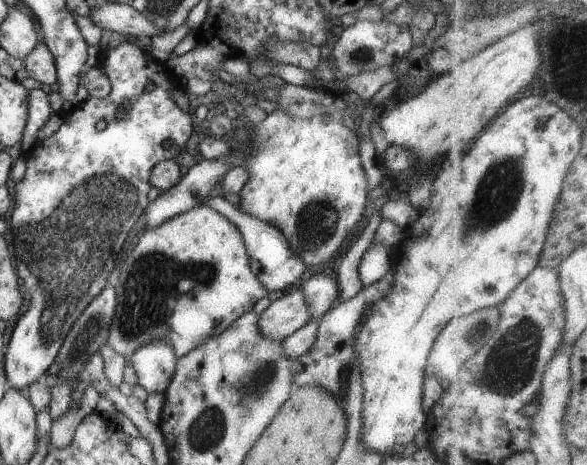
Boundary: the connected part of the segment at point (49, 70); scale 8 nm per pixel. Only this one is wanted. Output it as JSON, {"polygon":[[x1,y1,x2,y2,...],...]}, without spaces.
{"polygon":[[42,40,38,41,28,54,25,54,23,63,27,76,30,78,49,85,52,85,57,80,52,53]]}

